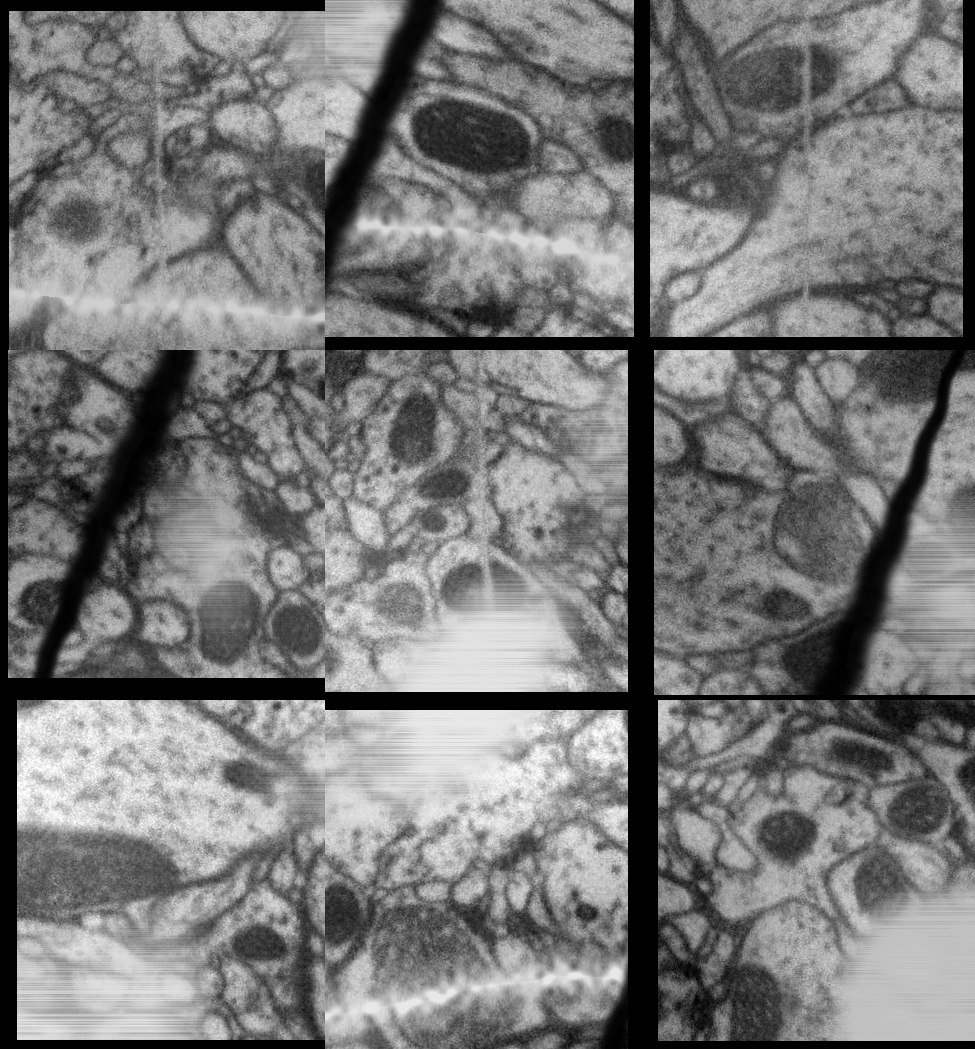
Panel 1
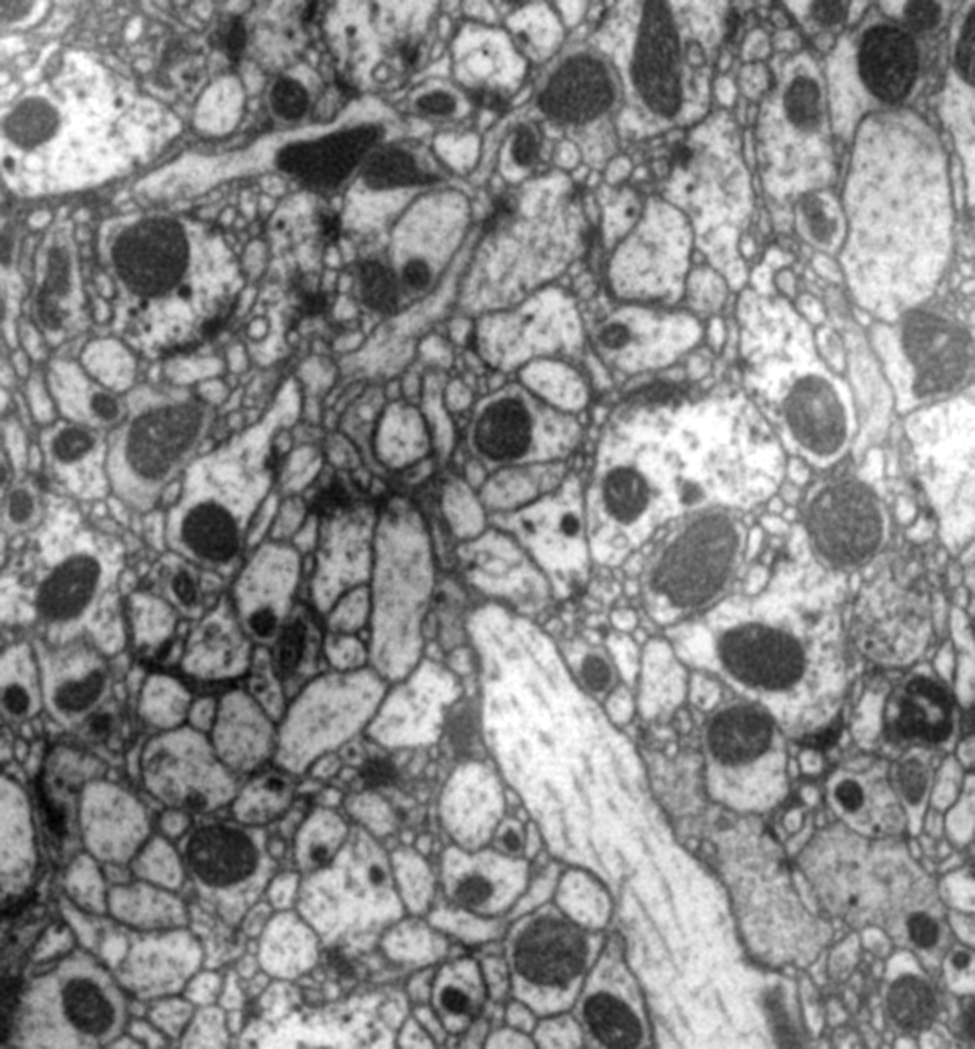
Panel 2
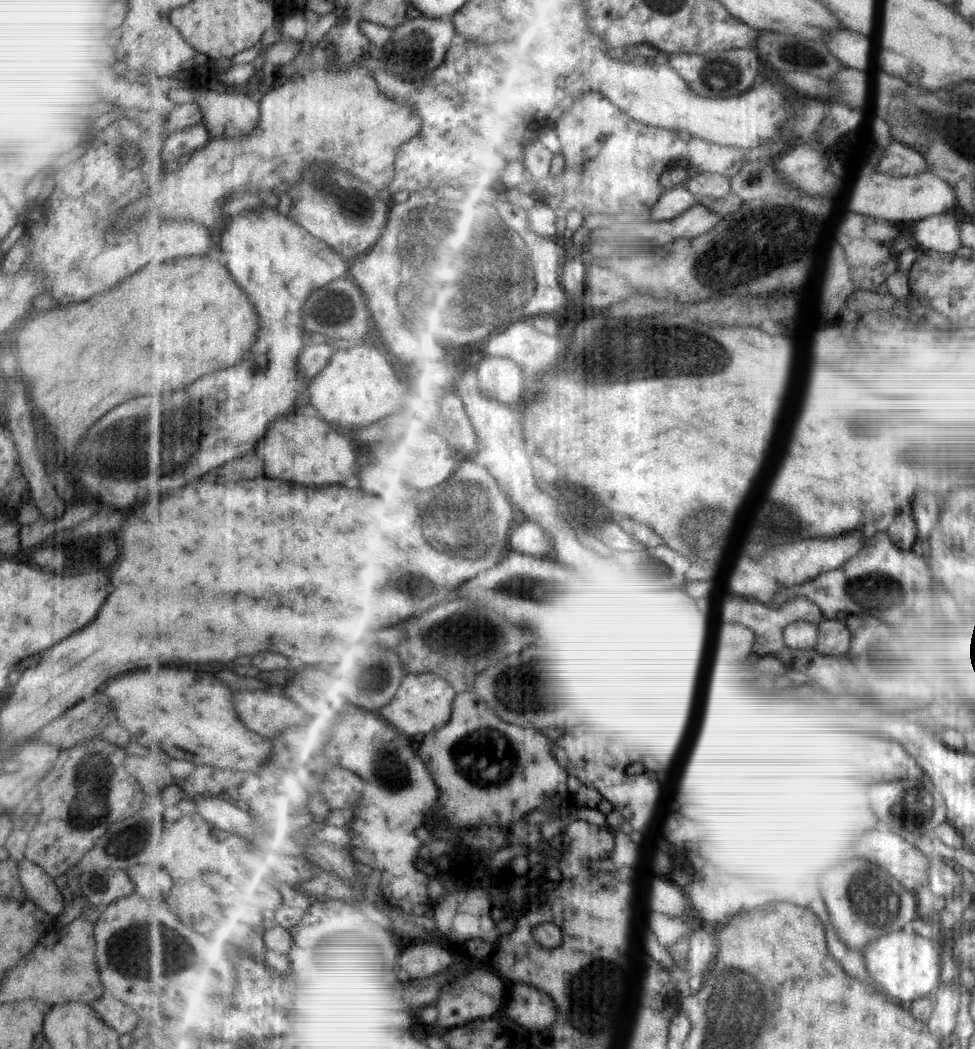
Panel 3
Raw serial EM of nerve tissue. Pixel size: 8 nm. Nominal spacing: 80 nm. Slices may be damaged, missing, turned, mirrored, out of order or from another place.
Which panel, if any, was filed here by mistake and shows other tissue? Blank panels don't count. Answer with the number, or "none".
2

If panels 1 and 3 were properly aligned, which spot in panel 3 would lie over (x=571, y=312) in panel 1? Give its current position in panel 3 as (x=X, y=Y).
(x=892, y=311)

